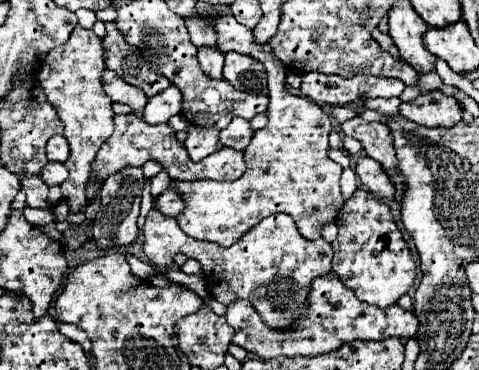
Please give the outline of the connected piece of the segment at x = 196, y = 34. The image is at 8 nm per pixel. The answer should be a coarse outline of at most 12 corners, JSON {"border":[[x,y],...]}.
{"border":[[195,16],[185,18],[191,42],[201,48],[217,48],[211,26],[199,26]]}

